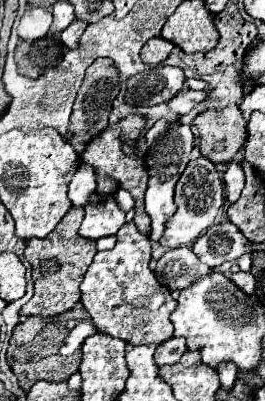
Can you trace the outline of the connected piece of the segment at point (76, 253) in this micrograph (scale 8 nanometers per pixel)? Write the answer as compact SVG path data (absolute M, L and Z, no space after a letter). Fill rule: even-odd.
M71 208L63 220L57 224L53 232L49 232L45 238L31 238L27 240L25 258L33 266L33 280L35 280L35 294L33 298L21 308L21 316L57 316L69 308L73 308L75 302L79 302L81 290L79 284L93 262L93 256L97 254L97 246L93 240L85 240L79 236L79 224L83 220L83 208Z

